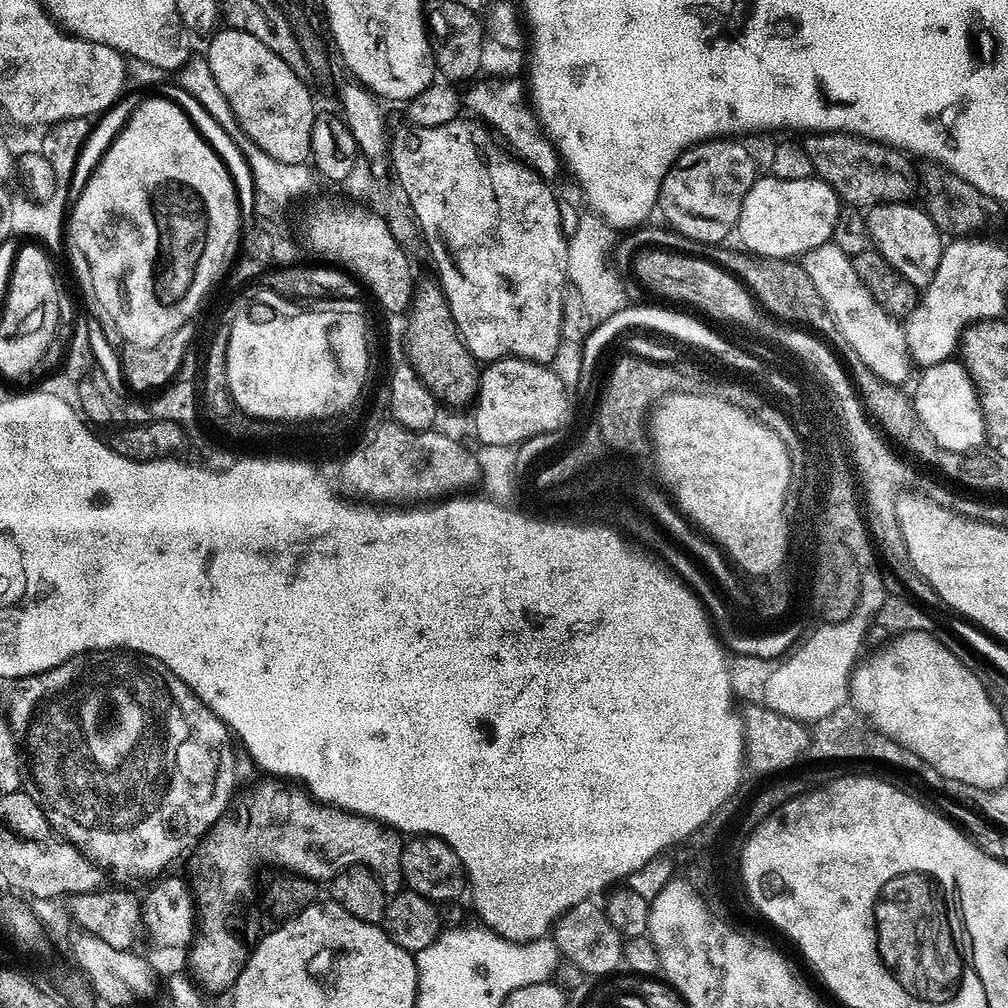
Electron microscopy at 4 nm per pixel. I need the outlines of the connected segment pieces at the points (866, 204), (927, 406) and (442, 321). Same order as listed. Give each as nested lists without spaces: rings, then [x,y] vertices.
[[[828,132],[825,134],[808,134],[803,137],[802,143],[804,145],[804,148],[807,152],[807,154],[810,156],[810,161],[813,162],[813,170],[816,174],[818,174],[819,179],[822,179],[830,185],[831,188],[833,188],[837,194],[837,196],[840,197],[841,201],[845,205],[851,206],[853,208],[858,208],[861,210],[867,210],[870,208],[873,208],[876,204],[907,204],[909,202],[915,201],[917,198],[918,193],[921,191],[922,188],[922,176],[921,173],[918,171],[916,172],[916,168],[911,159],[905,153],[901,152],[899,148],[891,148],[889,144],[879,144],[878,142],[874,142],[873,140],[863,140],[860,136],[850,136],[847,133],[844,132]]]
[[[953,358],[923,369],[919,374],[916,392],[911,393],[912,405],[930,438],[934,438],[934,442],[948,452],[975,453],[979,449],[976,447],[986,440],[984,412],[980,408],[980,395],[976,393],[974,382],[964,365]]]
[[[435,279],[424,280],[412,289],[412,303],[406,311],[408,329],[406,330],[406,350],[408,362],[418,378],[436,396],[437,401],[448,404],[471,405],[480,387],[481,369],[478,361],[460,337],[446,294]]]

